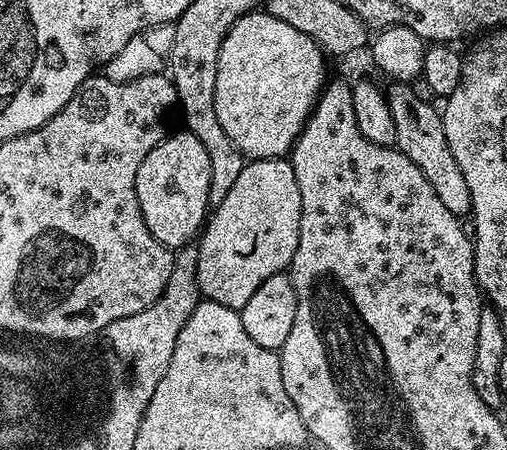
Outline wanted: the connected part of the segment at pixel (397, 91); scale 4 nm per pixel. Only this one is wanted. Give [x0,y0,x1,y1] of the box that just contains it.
[387,83,472,219]

